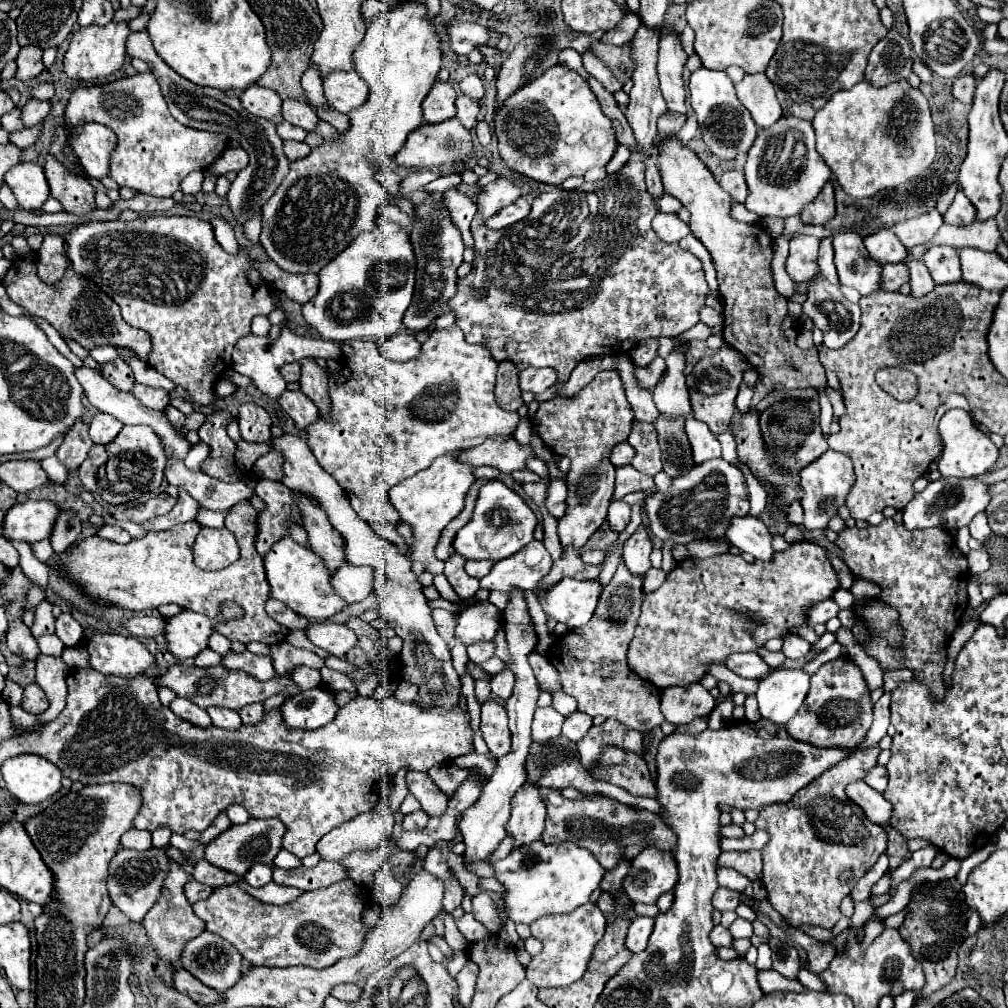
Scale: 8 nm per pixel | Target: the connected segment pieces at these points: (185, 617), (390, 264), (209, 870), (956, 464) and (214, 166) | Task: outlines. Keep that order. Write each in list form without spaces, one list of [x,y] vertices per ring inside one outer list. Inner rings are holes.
[[[183,609],[177,615],[165,617],[165,641],[169,653],[173,653],[179,661],[189,657],[197,657],[207,647],[207,639],[213,633],[213,625],[217,621]]]
[[[377,215],[375,229],[355,237],[345,251],[341,251],[331,263],[327,263],[319,271],[319,281],[319,293],[303,305],[303,317],[311,327],[319,331],[321,337],[343,343],[361,337],[377,337],[375,341],[393,337],[401,329],[401,319],[411,303],[415,287],[415,253],[411,247],[409,233],[401,229],[399,223]]]
[[[201,859],[193,865],[193,877],[195,877],[195,881],[205,883],[209,887],[221,887],[221,885],[229,885],[229,883],[235,883],[235,881],[243,879],[239,875],[231,875],[231,873],[207,863],[205,859]]]
[[[949,409],[939,421],[939,433],[943,439],[943,453],[937,461],[937,469],[943,477],[977,477],[991,471],[991,467],[995,465],[999,449],[985,433],[977,429],[975,421],[967,411]]]
[[[227,147],[209,167],[207,167],[207,173],[215,175],[215,177],[221,177],[225,175],[227,171],[241,171],[245,169],[249,163],[249,155],[241,147]]]

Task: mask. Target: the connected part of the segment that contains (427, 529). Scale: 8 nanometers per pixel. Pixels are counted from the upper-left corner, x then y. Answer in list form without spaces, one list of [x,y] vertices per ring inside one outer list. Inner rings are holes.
[[[449,453],[437,457],[427,469],[415,473],[413,477],[397,483],[389,491],[389,501],[399,511],[399,523],[407,523],[411,527],[411,537],[407,539],[407,547],[411,549],[411,557],[427,565],[429,573],[441,573],[443,563],[437,561],[433,549],[439,541],[441,531],[447,527],[451,519],[455,519],[465,507],[465,495],[473,485],[473,467],[459,463],[457,453]]]

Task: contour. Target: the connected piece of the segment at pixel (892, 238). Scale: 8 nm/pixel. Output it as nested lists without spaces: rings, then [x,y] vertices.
[[[879,231],[875,235],[867,235],[863,243],[865,243],[865,249],[869,251],[869,257],[875,259],[879,265],[901,263],[907,255],[907,249],[891,231]]]

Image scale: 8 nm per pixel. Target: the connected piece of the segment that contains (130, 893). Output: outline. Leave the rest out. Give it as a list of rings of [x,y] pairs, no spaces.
[[[151,847],[147,851],[133,851],[133,849],[119,849],[111,863],[109,863],[109,877],[107,877],[107,891],[111,903],[125,913],[131,921],[141,921],[145,913],[153,907],[155,899],[161,893],[163,879],[169,869],[169,857],[163,849]]]

